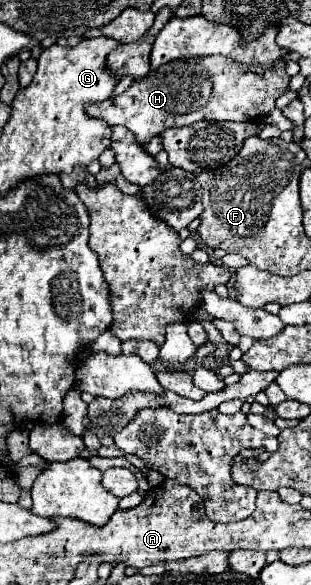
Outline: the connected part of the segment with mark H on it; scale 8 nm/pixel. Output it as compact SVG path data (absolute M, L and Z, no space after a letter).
M220 55L174 59L150 71L148 77L132 83L124 93L102 103L88 103L86 113L110 125L128 127L136 141L146 145L152 137L170 127L192 125L200 119L248 123L264 117L276 107L274 101L288 91L288 83L290 75L286 73L286 61L276 61L264 73L254 73L252 65L240 65Z

